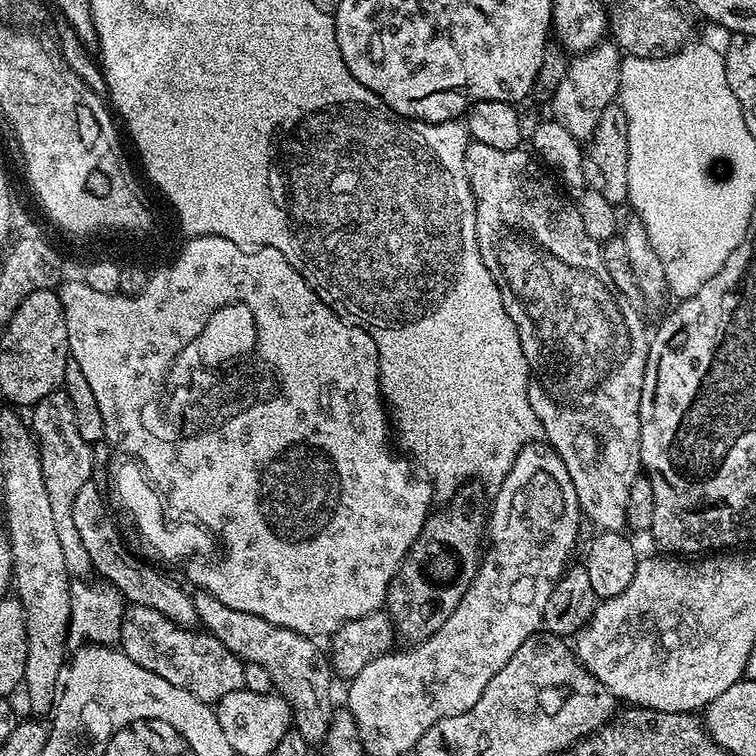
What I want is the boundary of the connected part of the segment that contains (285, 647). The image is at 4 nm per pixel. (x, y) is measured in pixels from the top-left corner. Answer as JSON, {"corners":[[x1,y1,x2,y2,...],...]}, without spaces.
{"corners":[[193,591,191,597,203,631,218,638,226,650,233,652,245,664,263,666,272,676,272,686,277,695,292,708,293,727,298,729,308,745,321,745,328,736,334,711,330,698,334,673,325,649,320,649,313,637,274,626,274,622,266,622,266,618,258,618,258,614,234,610,226,606,226,602,218,602,218,598,209,592]]}

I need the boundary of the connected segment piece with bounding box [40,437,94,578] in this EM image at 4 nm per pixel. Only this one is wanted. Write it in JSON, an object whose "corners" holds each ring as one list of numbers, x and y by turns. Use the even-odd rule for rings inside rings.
{"corners":[[82,437,77,438,72,446,40,446,42,478,46,478,46,494,50,494,50,507,54,513,54,526,58,529,58,543,62,545,62,558,66,558,66,570,72,578,84,578,87,572,93,571,90,554,86,554,86,546,82,546,82,538,72,517,78,490,93,479,92,452,93,445,86,443]]}

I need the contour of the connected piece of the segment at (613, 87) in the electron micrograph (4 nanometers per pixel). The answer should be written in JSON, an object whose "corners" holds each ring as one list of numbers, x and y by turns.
{"corners":[[601,42,588,52,573,55,568,61,568,69,562,82,552,94,550,105,551,115,575,140,591,141,594,130,606,110,620,94,620,61,622,53,615,43]]}

